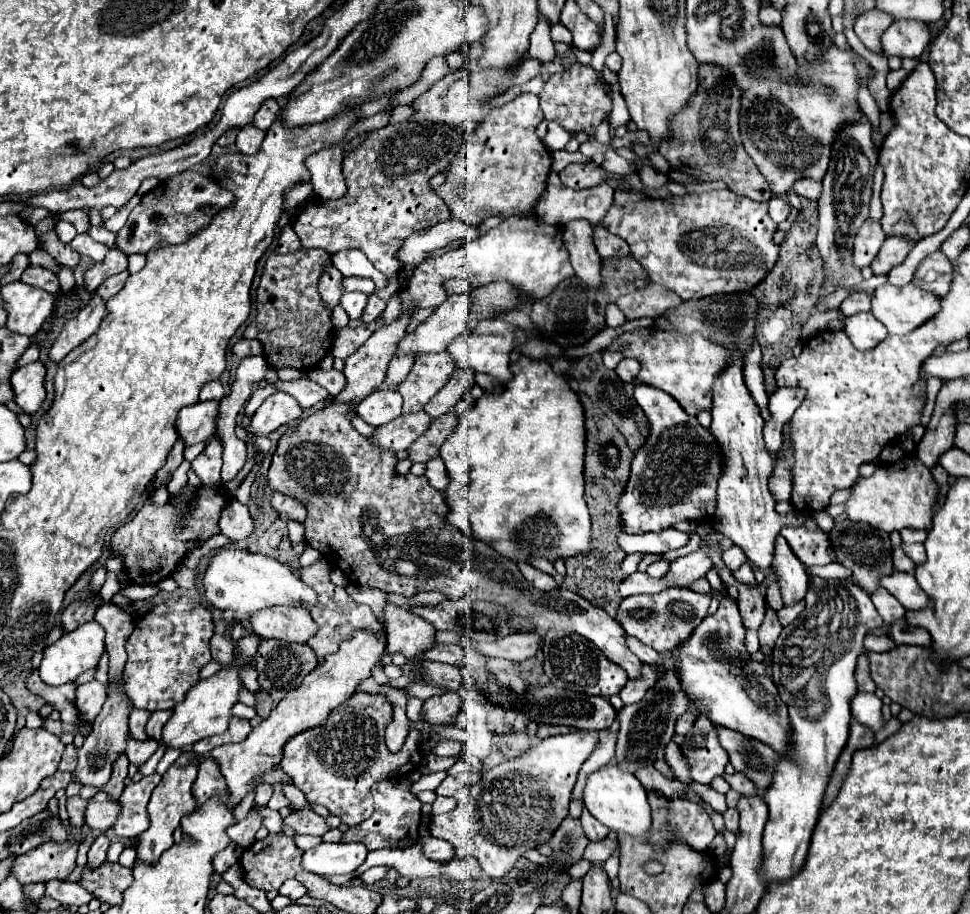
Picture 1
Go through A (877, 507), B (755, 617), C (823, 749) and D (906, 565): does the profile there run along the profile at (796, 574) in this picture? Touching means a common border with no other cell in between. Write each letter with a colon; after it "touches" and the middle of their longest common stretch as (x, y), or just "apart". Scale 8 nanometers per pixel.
A: apart
B: touches (776, 573)
C: touches (807, 587)
D: apart

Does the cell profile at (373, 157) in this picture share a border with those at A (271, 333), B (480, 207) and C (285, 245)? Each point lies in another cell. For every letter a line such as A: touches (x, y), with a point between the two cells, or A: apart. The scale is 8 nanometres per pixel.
A: touches (318, 247)
B: touches (457, 152)
C: touches (296, 235)

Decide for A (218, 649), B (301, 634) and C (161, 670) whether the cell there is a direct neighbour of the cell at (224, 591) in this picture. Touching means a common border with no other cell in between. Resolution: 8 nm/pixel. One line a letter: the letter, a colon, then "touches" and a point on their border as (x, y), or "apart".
A: apart
B: touches (276, 605)
C: touches (208, 606)

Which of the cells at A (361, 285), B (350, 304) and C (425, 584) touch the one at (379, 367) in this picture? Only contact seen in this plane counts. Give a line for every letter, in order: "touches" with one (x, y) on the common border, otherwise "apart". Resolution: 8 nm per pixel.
A: apart
B: apart
C: touches (350, 418)

